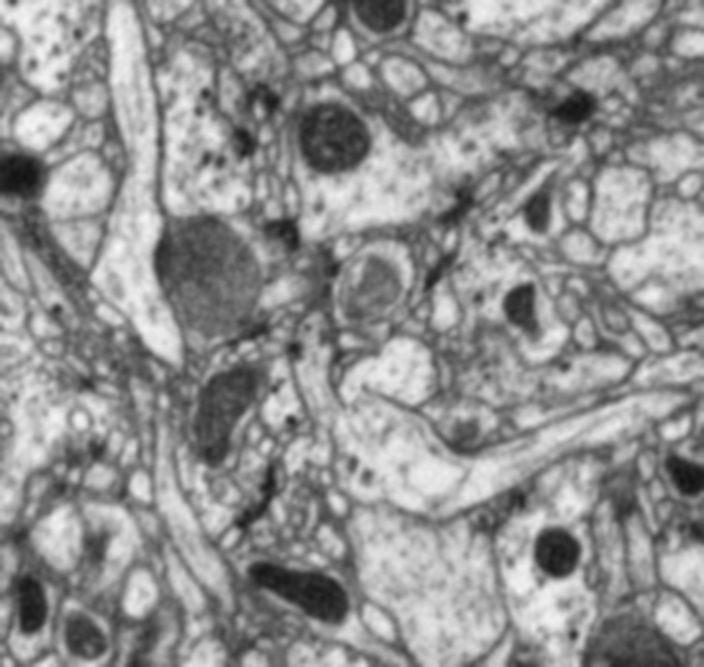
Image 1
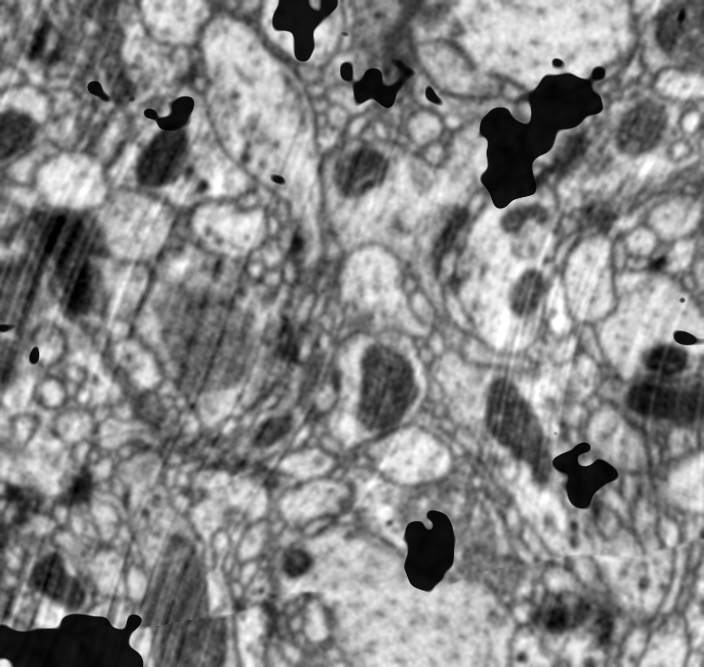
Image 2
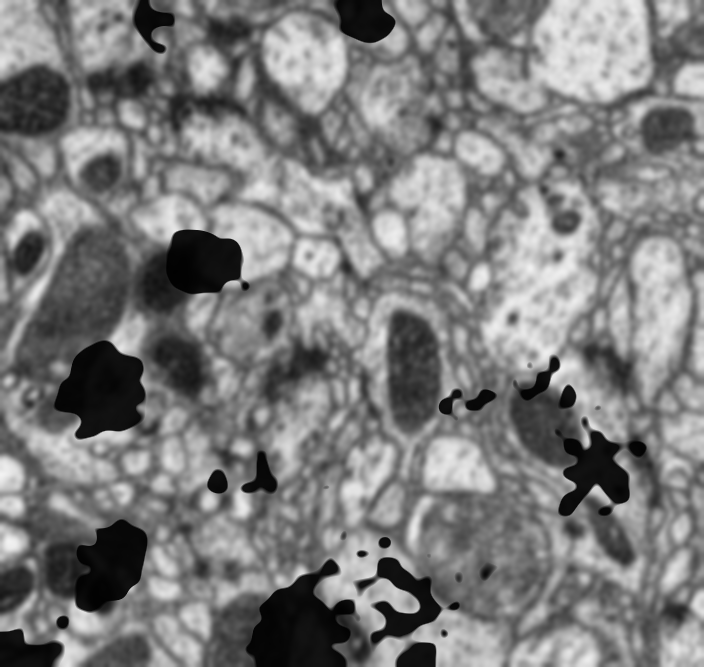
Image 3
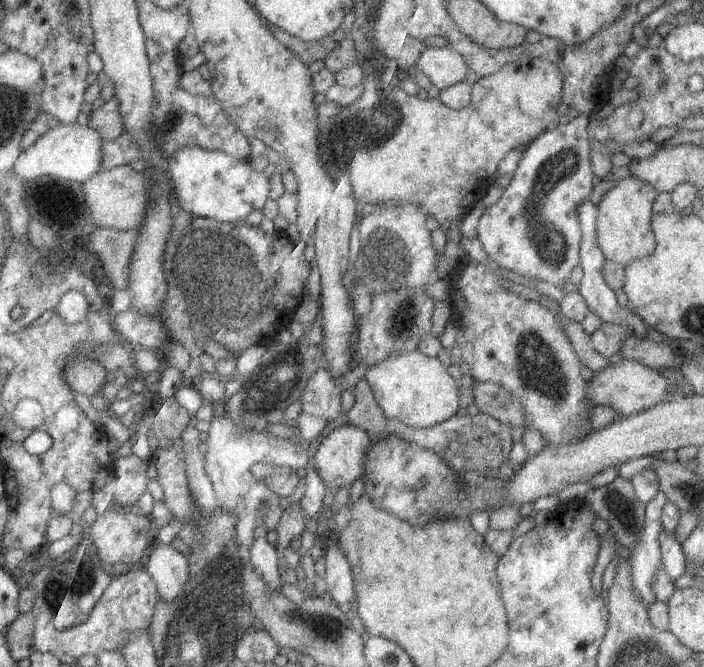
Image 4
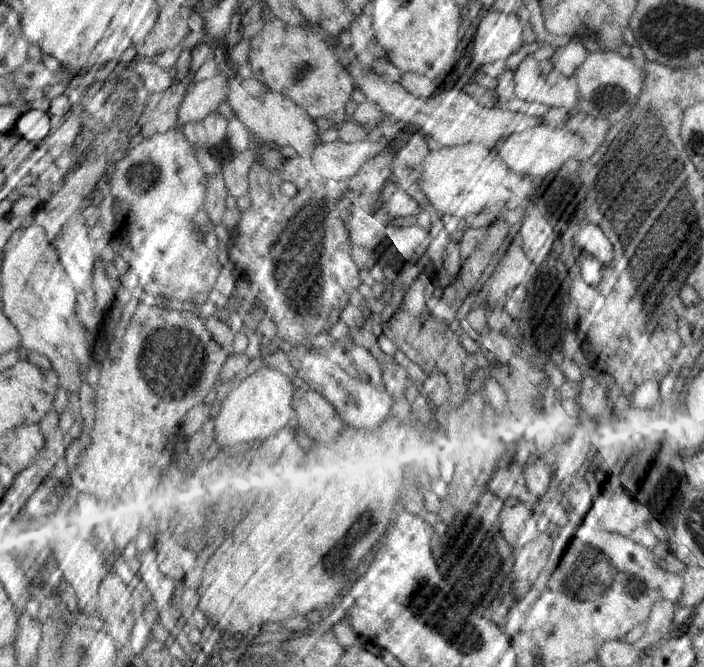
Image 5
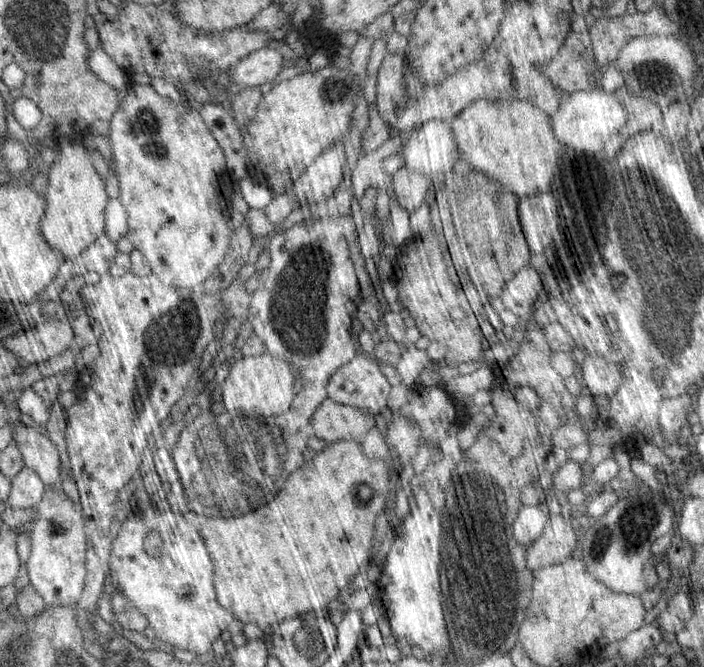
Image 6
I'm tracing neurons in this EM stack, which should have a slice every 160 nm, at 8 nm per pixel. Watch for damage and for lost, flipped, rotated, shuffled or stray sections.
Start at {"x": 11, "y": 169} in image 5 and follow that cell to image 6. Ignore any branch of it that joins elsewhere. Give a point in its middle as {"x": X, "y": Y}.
{"x": 39, "y": 24}

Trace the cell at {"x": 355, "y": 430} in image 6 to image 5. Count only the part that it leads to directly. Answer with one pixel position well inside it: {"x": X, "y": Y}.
{"x": 313, "y": 412}

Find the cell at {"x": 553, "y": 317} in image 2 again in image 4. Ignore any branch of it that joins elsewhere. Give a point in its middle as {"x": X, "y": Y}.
{"x": 599, "y": 299}

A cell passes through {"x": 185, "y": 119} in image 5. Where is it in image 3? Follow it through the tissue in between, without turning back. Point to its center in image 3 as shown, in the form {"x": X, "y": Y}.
{"x": 486, "y": 159}

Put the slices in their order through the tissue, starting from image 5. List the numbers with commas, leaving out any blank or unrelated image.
5, 3, 6, 2, 4, 1

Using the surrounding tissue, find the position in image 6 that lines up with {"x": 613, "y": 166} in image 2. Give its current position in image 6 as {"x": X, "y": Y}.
{"x": 66, "y": 59}

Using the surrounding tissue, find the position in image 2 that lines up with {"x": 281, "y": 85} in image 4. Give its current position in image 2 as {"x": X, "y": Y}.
{"x": 276, "y": 109}

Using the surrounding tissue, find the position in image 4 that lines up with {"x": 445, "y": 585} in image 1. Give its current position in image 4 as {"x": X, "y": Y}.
{"x": 446, "y": 605}

